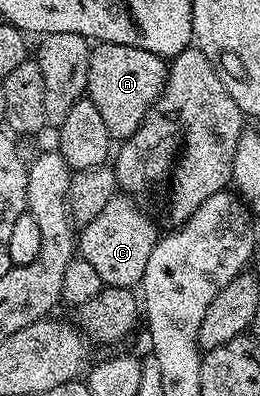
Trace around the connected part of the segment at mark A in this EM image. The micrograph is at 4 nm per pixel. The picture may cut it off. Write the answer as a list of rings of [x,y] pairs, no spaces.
[[[99,42],[91,49],[88,68],[88,96],[96,104],[108,128],[111,139],[125,140],[140,128],[150,106],[162,95],[168,73],[167,59],[159,54],[144,52],[144,48],[132,48],[128,44]]]

